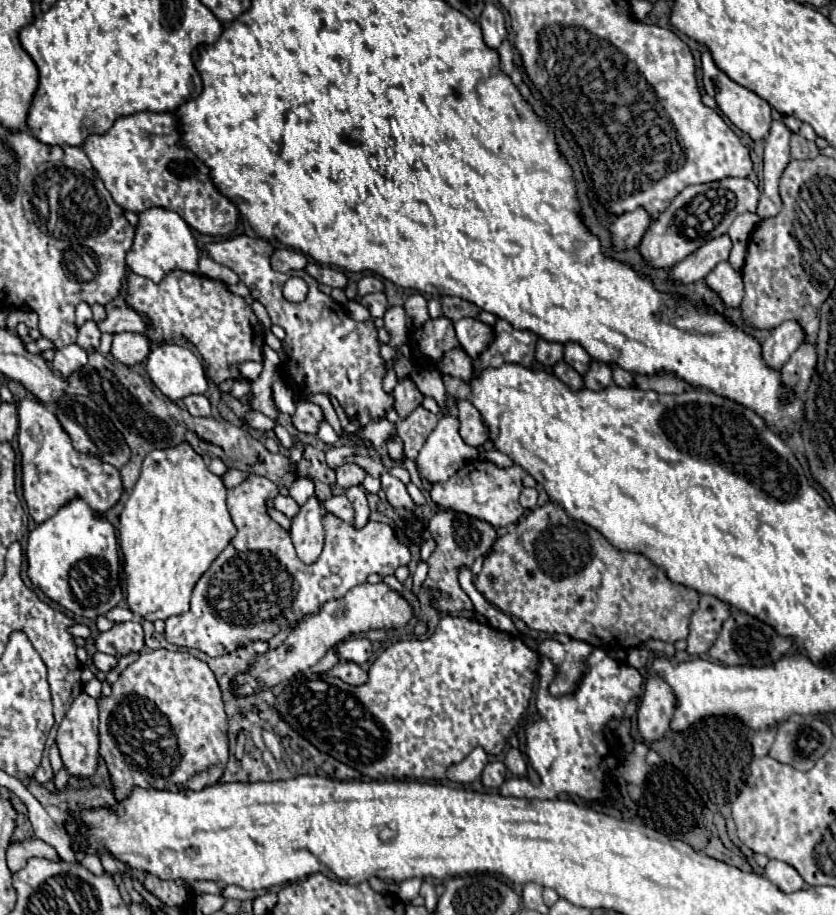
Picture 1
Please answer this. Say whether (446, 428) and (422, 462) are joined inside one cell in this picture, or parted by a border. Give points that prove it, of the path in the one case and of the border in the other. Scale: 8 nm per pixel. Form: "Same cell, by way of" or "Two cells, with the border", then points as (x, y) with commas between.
Same cell, by way of (435, 440)

